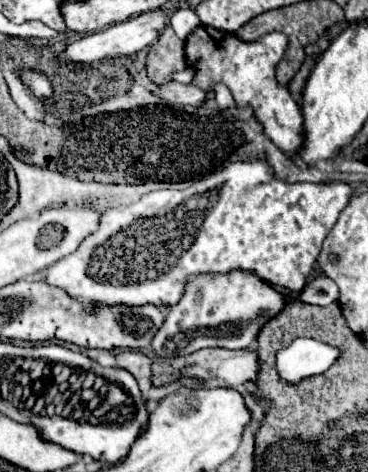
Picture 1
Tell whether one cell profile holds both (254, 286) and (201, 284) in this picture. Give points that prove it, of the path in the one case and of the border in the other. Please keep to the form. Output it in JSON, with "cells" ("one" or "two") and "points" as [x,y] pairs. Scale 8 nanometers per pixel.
{"cells":"one","points":[[244,301]]}

